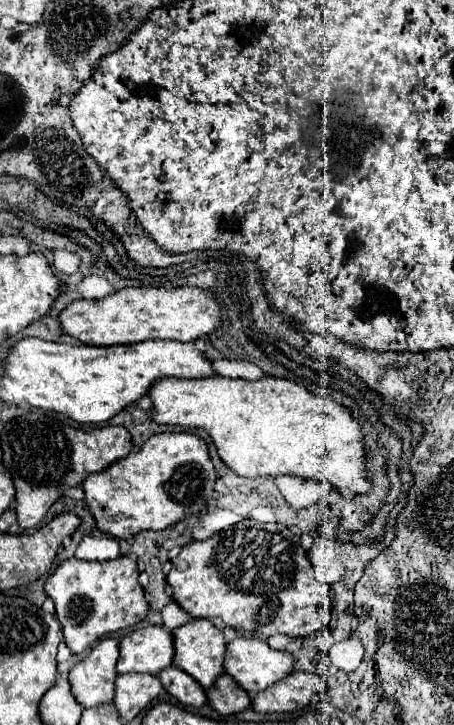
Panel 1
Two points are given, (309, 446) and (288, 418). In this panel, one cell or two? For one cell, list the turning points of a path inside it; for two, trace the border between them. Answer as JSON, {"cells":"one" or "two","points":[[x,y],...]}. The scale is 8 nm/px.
{"cells":"one","points":[[282,429]]}

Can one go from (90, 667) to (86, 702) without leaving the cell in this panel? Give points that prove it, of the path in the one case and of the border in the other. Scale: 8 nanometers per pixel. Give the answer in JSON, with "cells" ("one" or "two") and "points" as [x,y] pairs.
{"cells":"one","points":[[88,690]]}

